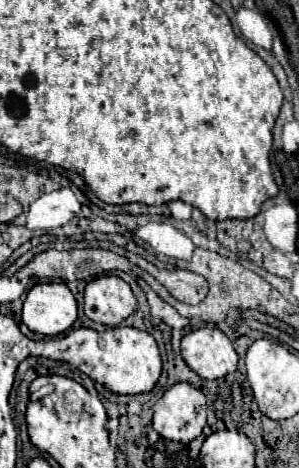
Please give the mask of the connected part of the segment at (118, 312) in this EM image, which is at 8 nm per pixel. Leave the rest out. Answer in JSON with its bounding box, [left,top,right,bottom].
[83,276,137,326]

